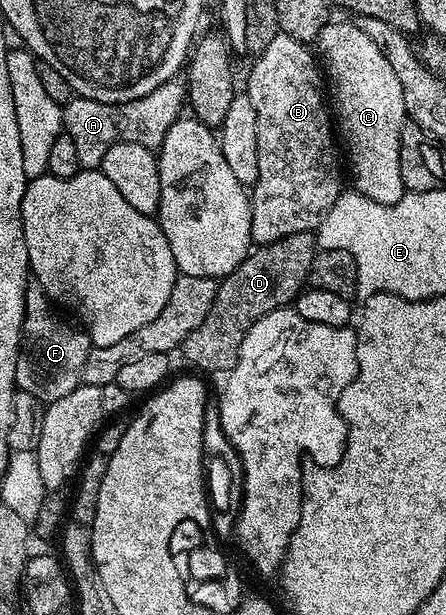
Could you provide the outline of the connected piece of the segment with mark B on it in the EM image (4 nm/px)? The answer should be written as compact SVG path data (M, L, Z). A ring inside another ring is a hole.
M278 32L269 47L265 47L265 51L261 51L252 60L255 62L252 63L251 74L247 77L245 92L256 111L257 179L249 189L251 239L256 246L271 245L277 239L285 239L294 233L318 230L321 219L329 211L329 207L333 207L341 192L333 117L329 112L328 102L327 105L323 102L325 77L316 54L312 50L311 54L309 50L311 49L306 44Z

